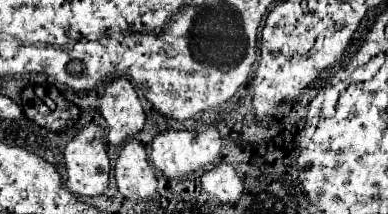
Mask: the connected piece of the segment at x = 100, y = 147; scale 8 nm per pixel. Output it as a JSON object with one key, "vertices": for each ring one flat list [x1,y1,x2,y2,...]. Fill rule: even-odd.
{"vertices":[[88,123,84,125,68,143,64,149,64,165,66,165,66,187,80,197,94,197,100,195,106,185,108,185,108,177,110,177,110,161,106,155,106,133,100,125,96,123]]}

